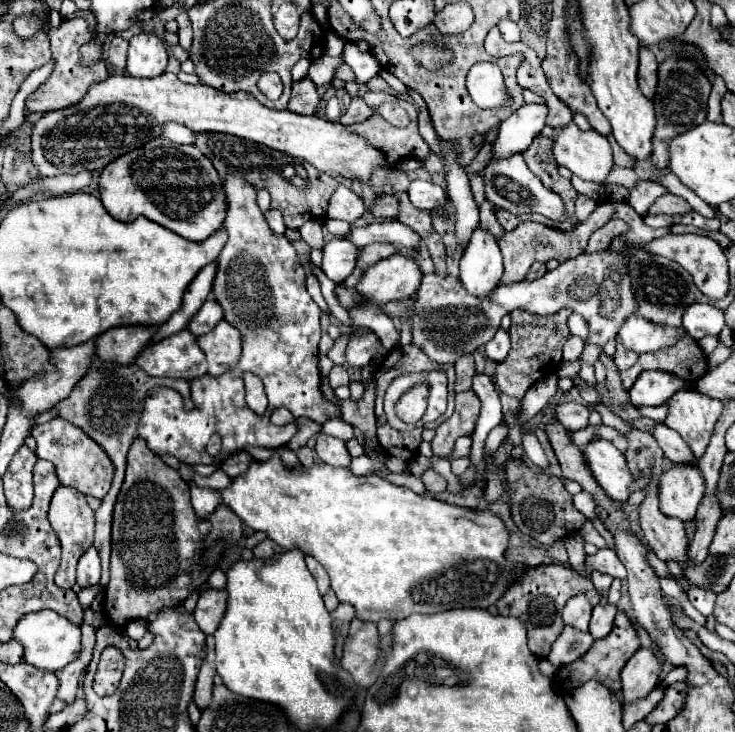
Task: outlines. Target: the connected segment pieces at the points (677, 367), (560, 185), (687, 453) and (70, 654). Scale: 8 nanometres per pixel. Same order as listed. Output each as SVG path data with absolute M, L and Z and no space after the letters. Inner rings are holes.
M683 336L675 346L667 350L641 354L633 368L619 372L623 388L629 390L637 376L645 370L661 370L675 374L685 382L695 382L707 372L707 356L691 336Z
M553 140L533 142L531 148L523 152L523 158L525 158L529 170L545 184L545 188L551 188L553 192L561 194L561 198L565 202L565 208L567 208L567 220L557 222L553 226L563 226L561 230L569 232L577 224L577 216L575 216L577 190L571 186L569 180L561 178L561 174L557 172L557 162L555 162L555 156L553 156L551 148L553 148Z
M657 424L655 428L651 428L651 434L655 436L657 444L661 446L661 450L665 452L665 456L675 462L675 464L697 464L697 458L693 456L689 444L671 428L667 428L665 424Z
M41 610L23 616L15 628L15 640L25 646L25 662L49 672L65 668L81 652L81 628L53 610Z

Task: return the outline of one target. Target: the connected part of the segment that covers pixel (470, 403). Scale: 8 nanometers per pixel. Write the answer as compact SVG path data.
M467 390L455 396L453 416L441 422L435 430L435 436L431 442L434 456L449 456L457 438L463 434L473 434L475 422L479 416L479 408L481 408L481 402L473 390Z

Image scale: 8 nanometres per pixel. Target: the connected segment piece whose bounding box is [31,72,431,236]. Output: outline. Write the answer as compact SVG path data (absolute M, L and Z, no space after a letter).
M165 72L157 78L131 78L131 76L109 76L101 84L93 84L89 92L73 106L61 108L57 112L45 112L31 128L31 150L33 150L33 162L41 176L59 176L59 174L77 174L81 170L103 170L109 162L115 158L127 154L129 150L141 148L149 140L157 138L161 134L161 128L165 122L179 122L191 128L193 132L223 132L223 134L233 134L237 138L245 138L263 146L269 146L273 150L285 152L293 158L303 158L309 164L313 164L317 170L333 174L333 176L343 176L349 180L359 180L367 184L373 194L389 194L399 200L399 222L411 226L419 236L429 236L431 234L431 212L417 210L411 206L411 202L401 196L391 184L383 184L383 188L377 188L371 184L371 174L375 168L385 168L393 170L401 160L415 158L415 160L427 160L431 150L423 142L418 130L418 113L415 107L405 101L398 101L404 104L404 108L410 117L410 123L405 128L395 128L389 122L385 122L381 116L373 116L363 124L355 126L341 126L333 124L329 120L323 120L321 116L301 116L293 114L289 110L269 110L261 102L255 100L255 96L249 96L247 92L233 92L225 94L215 88L209 88L205 84L183 84L175 74Z

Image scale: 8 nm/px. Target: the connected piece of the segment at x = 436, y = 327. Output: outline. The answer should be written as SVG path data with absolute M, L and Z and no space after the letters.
M605 248L591 254L579 254L563 262L559 268L547 272L539 280L499 284L489 294L489 300L477 300L477 296L469 296L457 276L425 274L415 298L389 302L385 308L381 308L381 312L385 312L389 318L407 318L411 316L411 308L413 344L429 354L429 360L443 366L455 364L461 356L473 354L477 348L485 346L499 330L501 318L515 308L529 310L537 316L549 316L561 308L571 308L589 322L589 344L605 346L607 340L617 336L617 328L621 328L621 324L637 312L637 298L633 296L625 254Z

